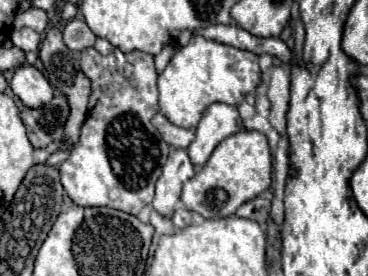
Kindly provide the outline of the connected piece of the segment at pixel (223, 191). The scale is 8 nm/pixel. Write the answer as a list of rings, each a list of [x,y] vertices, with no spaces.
[[[238,131],[226,137],[210,155],[206,165],[182,187],[182,203],[186,209],[200,213],[204,219],[232,215],[242,203],[264,193],[272,183],[272,157],[268,141],[258,131]]]

